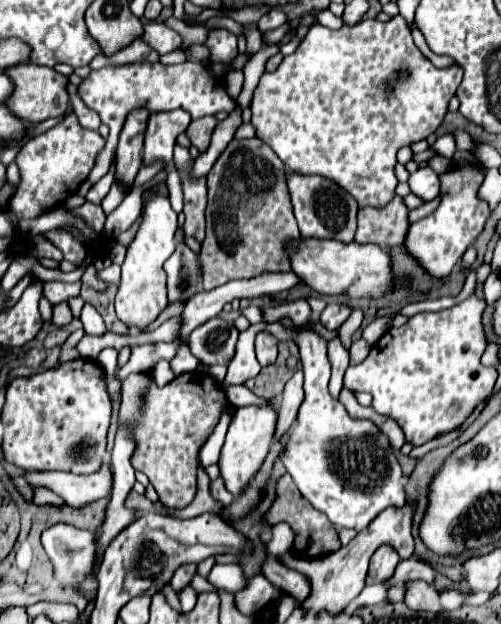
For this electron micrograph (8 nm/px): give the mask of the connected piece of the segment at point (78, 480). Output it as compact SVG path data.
M107 461L103 463L101 471L93 475L47 471L47 473L25 473L23 477L31 487L45 487L57 493L73 509L81 509L97 499L107 497L111 489L111 473Z

